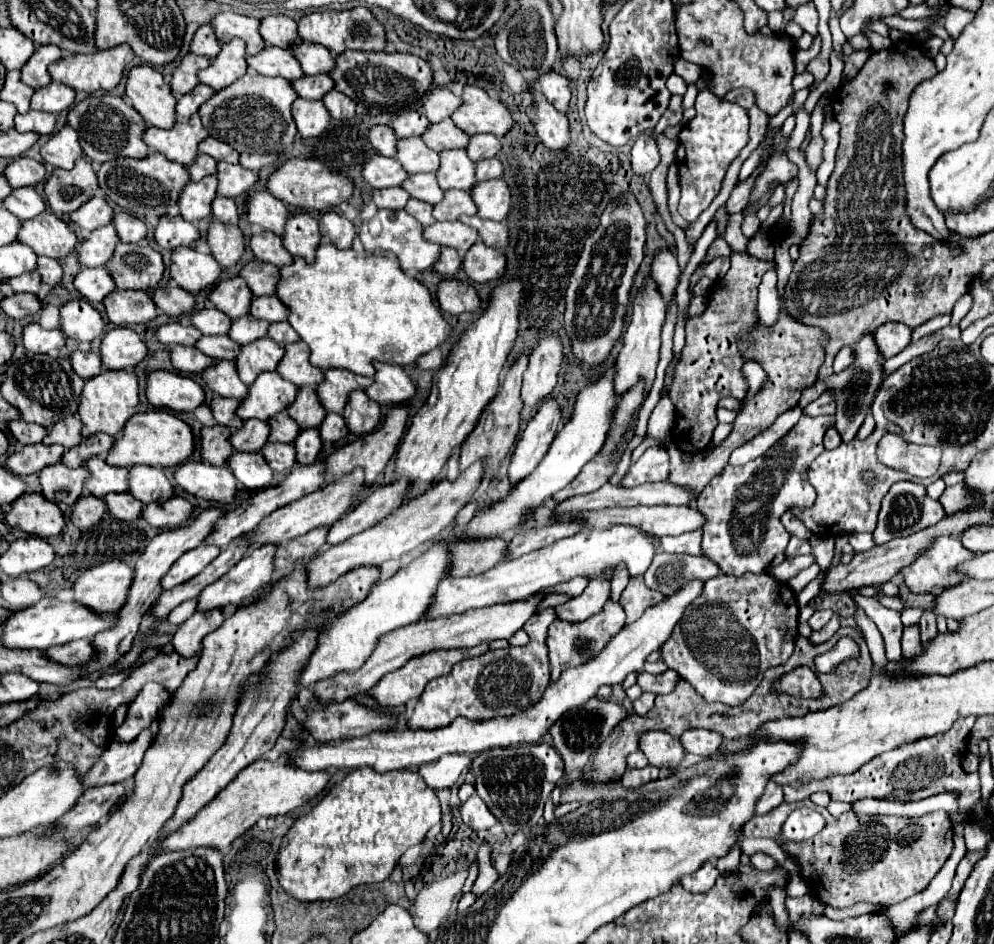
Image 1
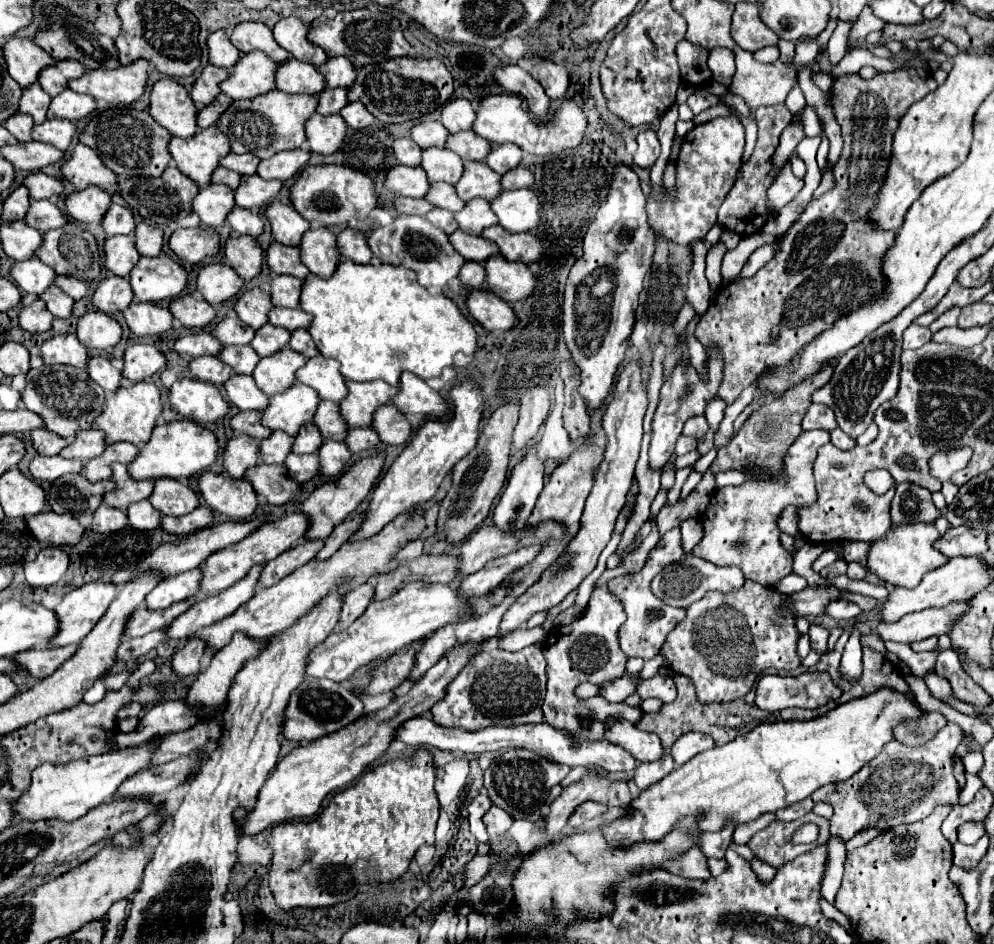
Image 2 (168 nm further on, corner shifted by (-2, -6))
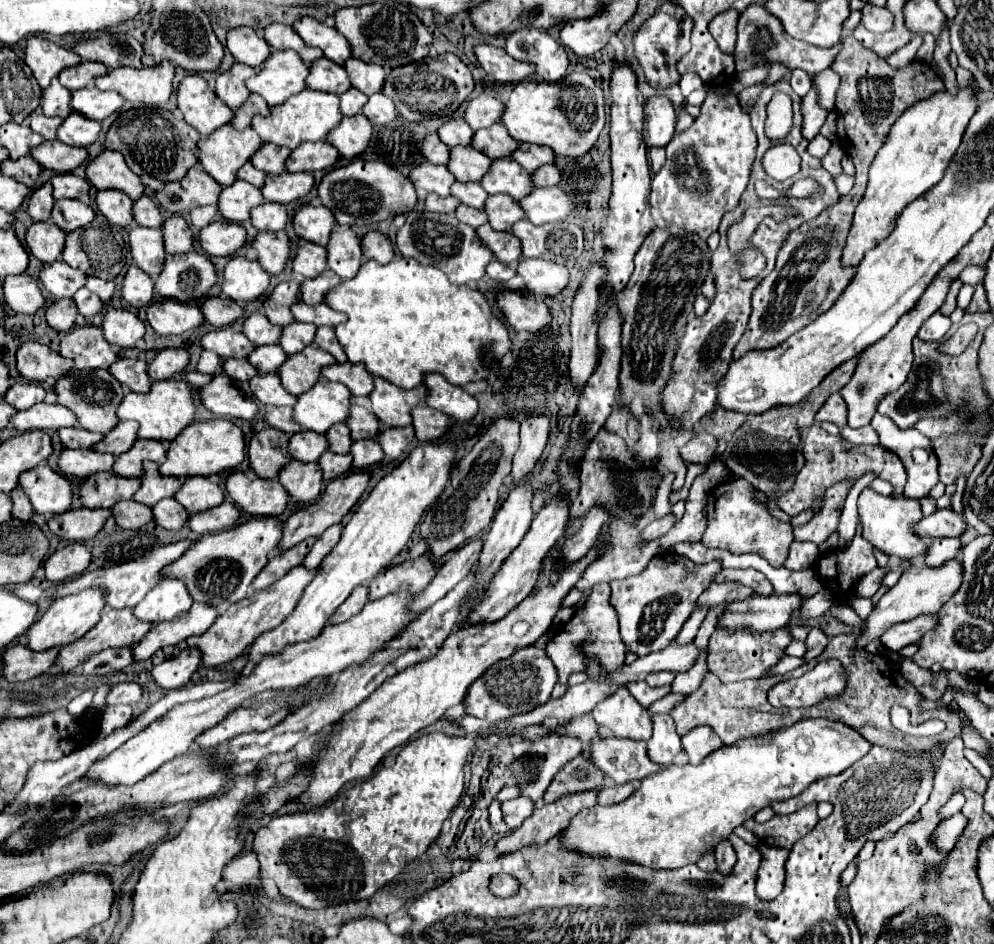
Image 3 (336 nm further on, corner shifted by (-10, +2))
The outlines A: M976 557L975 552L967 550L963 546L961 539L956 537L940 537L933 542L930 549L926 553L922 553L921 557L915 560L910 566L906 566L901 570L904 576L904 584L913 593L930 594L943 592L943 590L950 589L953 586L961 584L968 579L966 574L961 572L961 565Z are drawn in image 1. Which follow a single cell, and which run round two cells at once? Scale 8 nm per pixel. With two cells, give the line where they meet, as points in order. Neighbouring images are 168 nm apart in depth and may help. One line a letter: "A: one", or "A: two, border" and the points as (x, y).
A: one

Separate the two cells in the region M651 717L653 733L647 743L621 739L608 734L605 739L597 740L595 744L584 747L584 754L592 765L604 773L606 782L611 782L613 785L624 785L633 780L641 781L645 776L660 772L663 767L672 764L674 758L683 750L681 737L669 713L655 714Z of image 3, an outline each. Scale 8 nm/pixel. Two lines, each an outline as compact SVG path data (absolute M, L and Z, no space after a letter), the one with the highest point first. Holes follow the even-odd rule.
M669 713L651 715L652 737L647 741L647 754L650 761L666 767L683 750L681 737Z
M611 734L584 747L584 754L592 765L604 773L606 782L613 785L641 781L645 776L663 770L663 766L649 760L647 743L621 739Z

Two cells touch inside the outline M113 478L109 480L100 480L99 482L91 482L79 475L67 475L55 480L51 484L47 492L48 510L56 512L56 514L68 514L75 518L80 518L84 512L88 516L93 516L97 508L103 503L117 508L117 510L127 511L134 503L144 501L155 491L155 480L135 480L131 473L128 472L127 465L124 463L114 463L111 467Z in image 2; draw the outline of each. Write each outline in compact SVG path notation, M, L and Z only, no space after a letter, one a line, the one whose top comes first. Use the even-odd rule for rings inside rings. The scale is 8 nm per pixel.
M114 463L111 467L113 478L111 480L117 484L115 491L104 495L103 503L117 508L117 510L127 511L134 503L144 501L155 491L155 480L135 480L128 472L124 463Z
M67 475L55 480L47 492L48 510L80 518L84 512L93 516L103 504L104 495L115 491L117 484L111 479L91 482L79 475Z

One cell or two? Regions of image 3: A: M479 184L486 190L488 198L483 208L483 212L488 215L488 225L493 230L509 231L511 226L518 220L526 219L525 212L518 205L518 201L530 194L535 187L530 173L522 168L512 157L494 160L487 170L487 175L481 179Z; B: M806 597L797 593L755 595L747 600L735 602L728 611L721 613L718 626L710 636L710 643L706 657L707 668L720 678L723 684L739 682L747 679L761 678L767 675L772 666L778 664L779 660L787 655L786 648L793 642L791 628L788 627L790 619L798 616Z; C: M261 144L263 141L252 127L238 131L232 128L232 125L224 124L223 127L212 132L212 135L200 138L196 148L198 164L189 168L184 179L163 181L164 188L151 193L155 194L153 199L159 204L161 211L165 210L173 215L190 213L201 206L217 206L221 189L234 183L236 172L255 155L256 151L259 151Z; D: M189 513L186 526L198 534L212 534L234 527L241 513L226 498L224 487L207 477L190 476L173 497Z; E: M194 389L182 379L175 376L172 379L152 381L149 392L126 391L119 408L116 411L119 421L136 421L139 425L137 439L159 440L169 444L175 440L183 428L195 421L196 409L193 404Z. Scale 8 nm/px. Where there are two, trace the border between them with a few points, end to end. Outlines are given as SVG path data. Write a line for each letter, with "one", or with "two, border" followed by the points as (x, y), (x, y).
A: two, border (488, 195), (505, 193), (517, 201)
B: two, border (718, 626), (725, 626), (730, 630), (746, 626), (756, 631), (787, 627)
C: two, border (198, 163), (210, 176), (221, 188)
D: two, border (226, 498), (215, 506), (189, 514)
E: one

